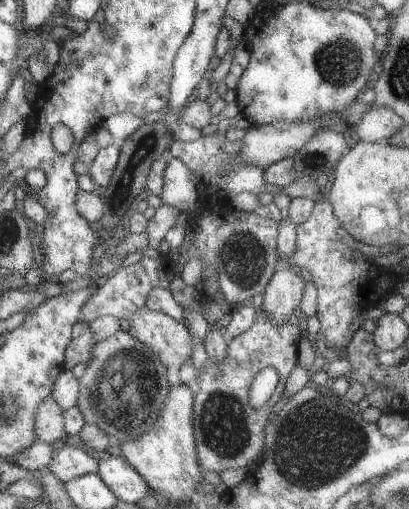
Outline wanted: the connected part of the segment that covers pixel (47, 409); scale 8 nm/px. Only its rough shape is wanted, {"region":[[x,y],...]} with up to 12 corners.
{"region":[[53,397],[36,412],[36,436],[47,444],[69,436],[64,408]]}

